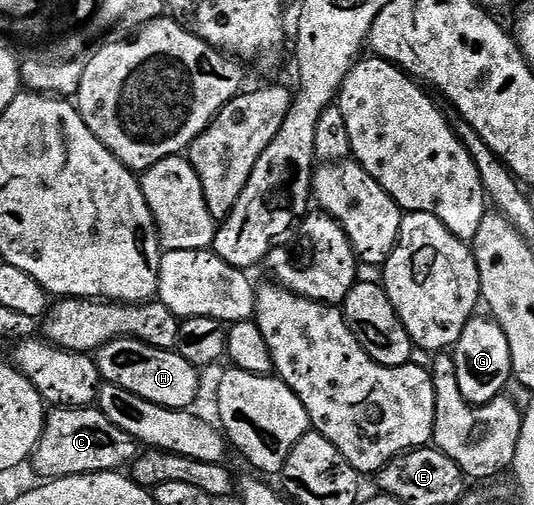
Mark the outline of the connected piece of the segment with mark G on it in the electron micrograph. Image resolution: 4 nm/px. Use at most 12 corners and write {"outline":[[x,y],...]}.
{"outline":[[469,319],[454,346],[458,391],[490,403],[513,378],[506,331]]}

